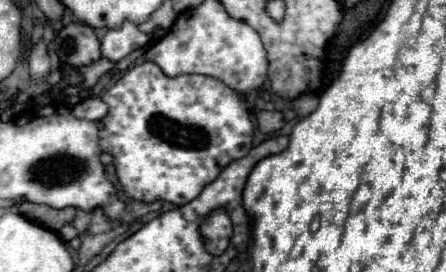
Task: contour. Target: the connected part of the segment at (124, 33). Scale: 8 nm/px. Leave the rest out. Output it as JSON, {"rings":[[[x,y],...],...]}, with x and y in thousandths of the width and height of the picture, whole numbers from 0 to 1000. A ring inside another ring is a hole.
{"rings":[[[278,85],[269,107],[247,107],[229,143],[229,210],[247,224],[269,224],[287,210],[309,173],[323,173],[336,158],[336,129],[309,114],[300,85]],[[314,129],[314,151],[309,151]]]}

